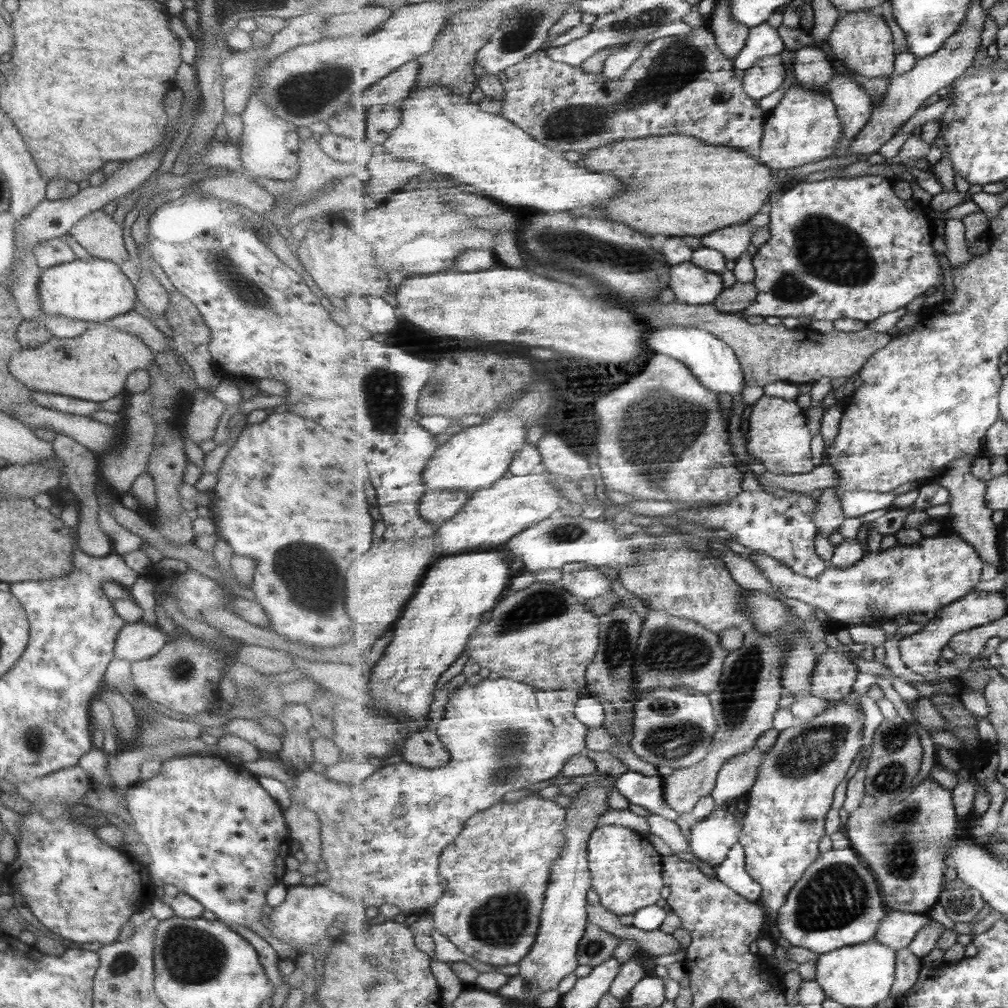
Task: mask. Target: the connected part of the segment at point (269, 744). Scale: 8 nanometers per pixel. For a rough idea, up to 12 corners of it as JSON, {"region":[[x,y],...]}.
{"region":[[228,718],[225,734],[276,753],[282,740],[254,719]]}

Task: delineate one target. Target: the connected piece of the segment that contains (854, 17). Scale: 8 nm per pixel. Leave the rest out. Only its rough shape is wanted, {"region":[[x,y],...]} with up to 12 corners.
{"region":[[880,12],[844,14],[828,46],[842,67],[894,77],[898,57]]}

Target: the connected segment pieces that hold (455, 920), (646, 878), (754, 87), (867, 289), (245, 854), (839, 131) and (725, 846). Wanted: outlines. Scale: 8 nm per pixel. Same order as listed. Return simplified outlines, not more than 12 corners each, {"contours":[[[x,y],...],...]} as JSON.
{"contours":[[[538,794],[473,816],[443,854],[436,928],[522,964],[569,810]],[[603,825],[593,886],[618,916],[662,900],[665,857],[648,836]],[[777,54],[746,71],[746,92],[762,102],[788,72]],[[882,175],[772,199],[743,316],[869,323],[943,282]],[[167,759],[126,789],[153,879],[250,928],[294,838],[258,776]],[[796,83],[769,111],[762,163],[827,160],[844,139],[832,94]],[[717,808],[691,827],[692,852],[714,868],[745,832]]]}

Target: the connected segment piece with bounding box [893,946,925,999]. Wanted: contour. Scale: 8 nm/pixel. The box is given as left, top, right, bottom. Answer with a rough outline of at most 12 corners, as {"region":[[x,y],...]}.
{"region":[[911,946],[898,951],[894,998],[909,993],[924,966]]}

